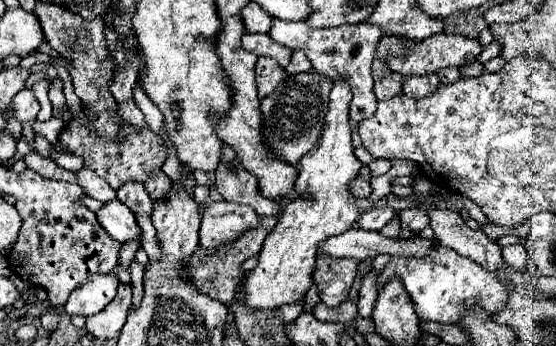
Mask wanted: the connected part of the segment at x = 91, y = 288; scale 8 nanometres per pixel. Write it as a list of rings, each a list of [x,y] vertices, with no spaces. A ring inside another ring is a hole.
[[[97,273],[97,275],[89,277],[81,287],[77,287],[69,295],[63,309],[69,315],[81,315],[81,317],[95,315],[113,301],[113,297],[117,293],[117,285],[119,285],[119,281],[113,275]]]

